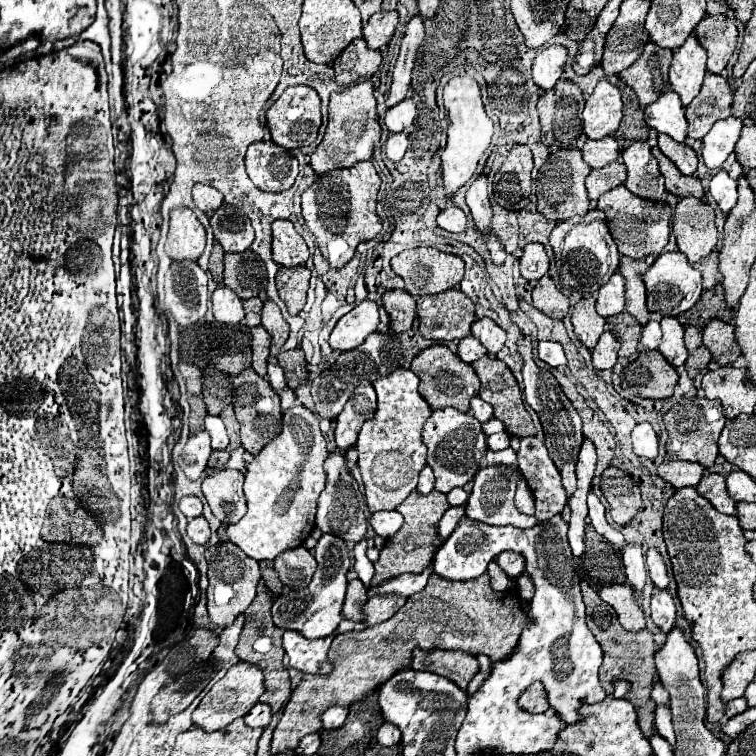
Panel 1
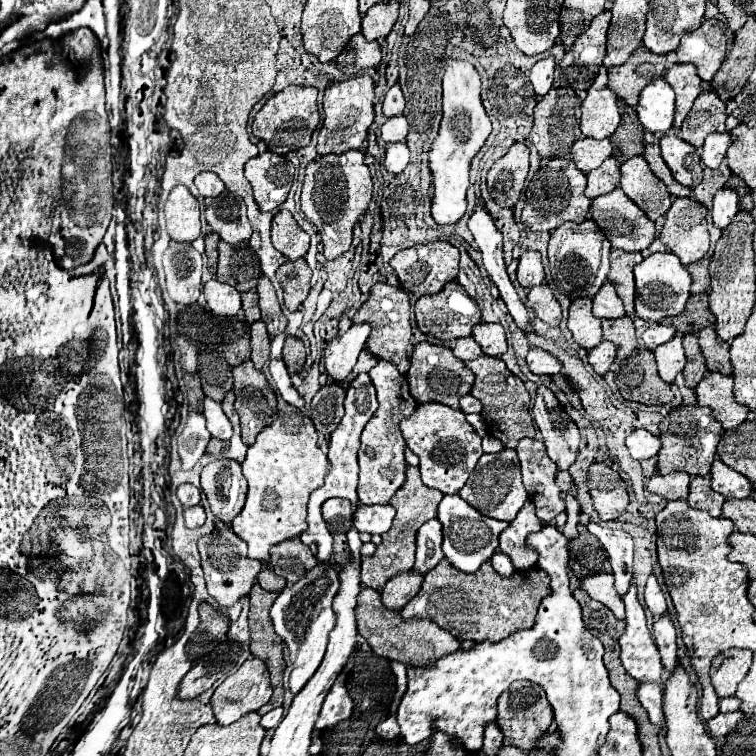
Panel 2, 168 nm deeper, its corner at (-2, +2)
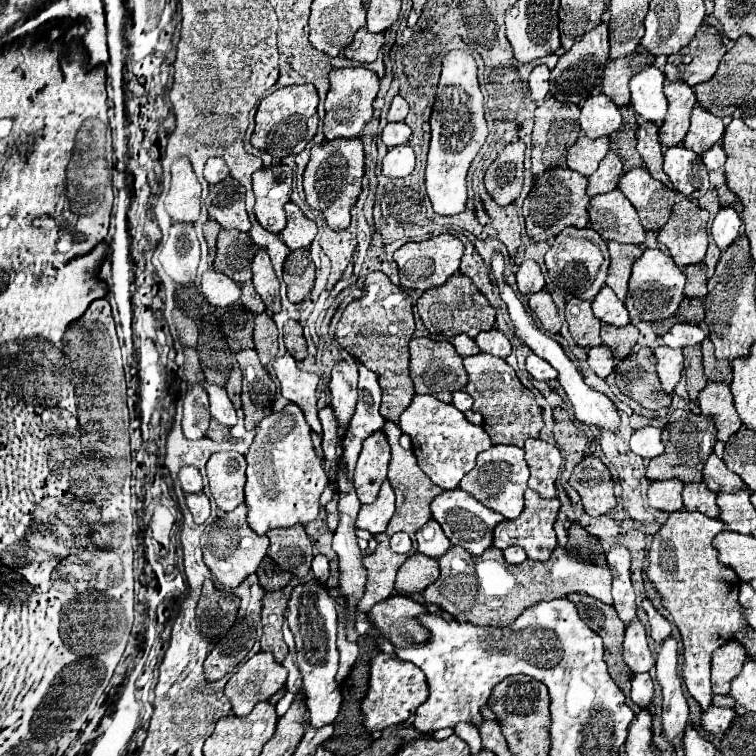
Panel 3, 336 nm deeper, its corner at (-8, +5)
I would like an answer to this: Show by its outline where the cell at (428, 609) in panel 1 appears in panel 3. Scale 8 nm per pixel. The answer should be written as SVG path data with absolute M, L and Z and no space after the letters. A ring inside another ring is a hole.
M453 546L439 558L441 576L427 586L423 598L441 610L453 614L457 622L471 622L473 626L509 626L523 614L523 610L553 598L563 598L571 592L589 594L605 604L613 604L611 572L607 566L577 562L561 546L557 546L547 562L525 560L517 566L505 562L503 552L491 546L481 558L469 556L461 546Z

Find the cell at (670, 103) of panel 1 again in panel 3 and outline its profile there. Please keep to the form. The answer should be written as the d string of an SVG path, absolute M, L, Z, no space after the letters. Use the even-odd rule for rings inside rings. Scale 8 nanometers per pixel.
M651 66L649 70L641 70L641 74L633 76L631 82L631 108L643 116L649 122L655 122L657 126L663 124L669 102L663 92L663 82L665 74Z

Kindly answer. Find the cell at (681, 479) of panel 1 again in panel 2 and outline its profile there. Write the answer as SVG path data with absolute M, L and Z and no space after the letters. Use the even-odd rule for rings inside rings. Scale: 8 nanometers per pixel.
M675 471L669 475L653 475L647 483L647 491L649 493L657 493L667 501L675 501L675 499L687 499L687 489L689 489L689 481L691 477L683 471Z

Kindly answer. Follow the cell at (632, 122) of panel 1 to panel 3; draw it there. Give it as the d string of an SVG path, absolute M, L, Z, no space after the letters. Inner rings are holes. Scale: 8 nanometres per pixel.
M627 122L621 130L613 132L609 138L611 138L611 150L619 154L621 162L625 164L623 168L625 170L631 170L631 168L637 168L637 166L643 166L641 162L641 156L637 152L637 138L635 138L635 132L637 132L637 124L635 122Z

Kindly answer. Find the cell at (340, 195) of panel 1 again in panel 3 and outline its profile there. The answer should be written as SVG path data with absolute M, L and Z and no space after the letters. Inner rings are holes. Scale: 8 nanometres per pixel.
M337 138L323 142L311 148L311 160L303 174L303 188L307 204L323 212L331 230L347 230L351 224L351 208L355 206L363 190L363 170L365 170L365 152L359 138Z

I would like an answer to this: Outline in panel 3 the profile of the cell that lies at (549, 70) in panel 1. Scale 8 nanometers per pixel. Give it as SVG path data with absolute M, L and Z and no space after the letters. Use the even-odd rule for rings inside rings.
M539 64L531 72L531 76L529 76L529 90L531 90L531 98L535 102L543 102L549 96L549 90L551 90L549 76L551 76L551 70L545 64Z

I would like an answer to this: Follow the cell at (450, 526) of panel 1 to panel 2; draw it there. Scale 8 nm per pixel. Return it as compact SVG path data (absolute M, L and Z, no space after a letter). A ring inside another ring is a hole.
M437 519L427 521L423 527L417 531L417 557L415 557L415 571L425 575L429 573L445 555L441 551L441 523Z

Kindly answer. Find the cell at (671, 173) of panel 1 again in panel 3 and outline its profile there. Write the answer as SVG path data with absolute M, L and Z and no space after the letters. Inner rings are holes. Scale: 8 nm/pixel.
M643 122L639 126L637 150L639 150L641 158L645 160L645 166L651 172L651 176L665 182L669 188L673 188L671 180L663 172L663 150L661 150L661 140L659 140L659 128L653 122Z

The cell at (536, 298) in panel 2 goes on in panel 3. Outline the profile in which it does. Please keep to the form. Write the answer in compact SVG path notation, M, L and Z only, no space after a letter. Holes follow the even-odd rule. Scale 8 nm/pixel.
M539 290L539 292L531 294L529 308L549 334L557 334L561 330L561 318L557 314L557 304L553 302L553 298L547 290Z

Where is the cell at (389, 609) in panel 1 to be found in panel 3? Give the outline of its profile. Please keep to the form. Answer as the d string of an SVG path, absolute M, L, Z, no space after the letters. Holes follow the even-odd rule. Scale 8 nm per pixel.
M419 552L407 558L407 562L397 572L395 592L401 596L411 596L415 592L423 592L431 582L439 576L437 560L431 560Z

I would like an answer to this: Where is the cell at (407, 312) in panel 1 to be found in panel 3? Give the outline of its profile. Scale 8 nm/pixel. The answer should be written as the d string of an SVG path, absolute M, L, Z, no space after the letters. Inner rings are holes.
M371 272L365 278L363 296L343 310L335 332L341 348L379 376L379 386L383 390L381 416L395 424L415 396L409 376L409 340L415 332L411 306L411 296L403 288L395 286L383 272Z

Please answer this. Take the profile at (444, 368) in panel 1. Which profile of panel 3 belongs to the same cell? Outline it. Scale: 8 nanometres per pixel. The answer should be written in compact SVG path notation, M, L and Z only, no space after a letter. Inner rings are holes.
M411 338L411 380L417 394L431 394L441 402L453 402L453 392L463 390L467 384L467 372L463 358L455 352L453 344L447 340L429 340L429 338Z

